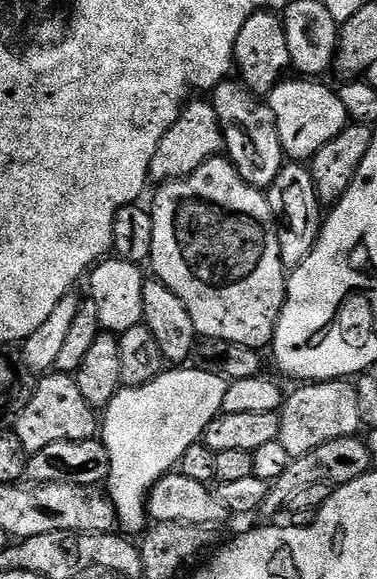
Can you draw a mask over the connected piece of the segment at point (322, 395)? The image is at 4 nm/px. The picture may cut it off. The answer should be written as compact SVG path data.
M346 379L309 382L296 388L287 394L283 402L280 411L282 423L278 432L278 440L284 443L292 459L308 454L330 439L355 436L361 430L359 395L353 382Z

